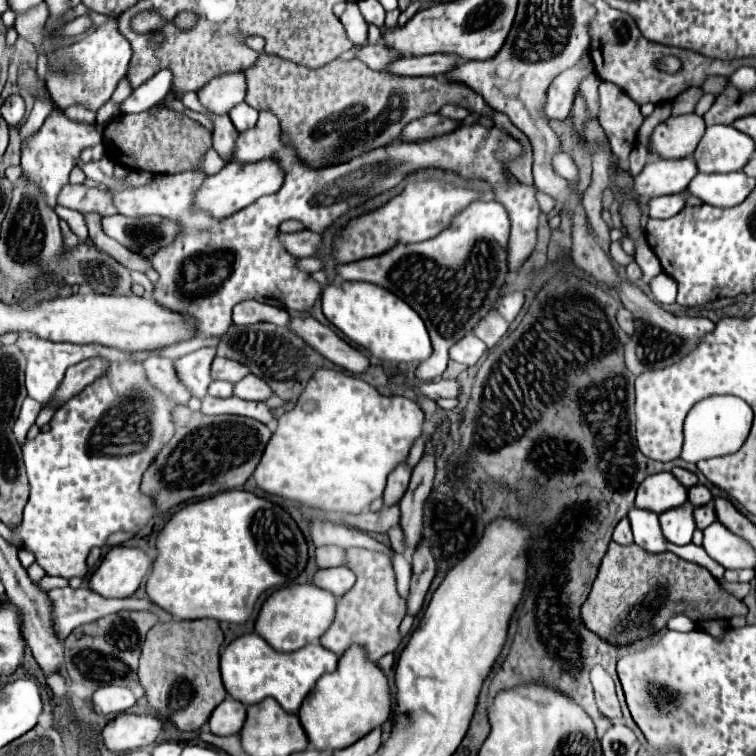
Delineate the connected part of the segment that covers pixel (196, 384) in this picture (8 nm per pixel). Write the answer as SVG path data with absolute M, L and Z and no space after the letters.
M200 348L192 354L186 354L174 360L174 368L182 384L194 398L204 398L206 390L212 382L210 378L210 364L216 356L216 348Z

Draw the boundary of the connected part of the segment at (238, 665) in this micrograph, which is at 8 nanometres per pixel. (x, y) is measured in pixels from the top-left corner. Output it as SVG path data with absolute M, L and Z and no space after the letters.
M244 634L236 638L226 646L224 654L220 656L222 680L232 698L250 706L272 696L278 700L282 708L286 708L286 712L294 712L294 714L298 712L302 700L312 690L316 680L326 672L334 672L336 664L338 664L338 656L322 648L320 644L308 644L296 652L284 654L270 648L270 644L266 644L266 640L258 634Z

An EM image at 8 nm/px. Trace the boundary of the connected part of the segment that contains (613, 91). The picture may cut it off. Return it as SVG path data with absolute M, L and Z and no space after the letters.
M602 82L598 118L606 136L612 136L612 152L622 162L628 160L638 128L644 122L640 106L630 100L630 96L626 96L626 92L622 92L616 84Z

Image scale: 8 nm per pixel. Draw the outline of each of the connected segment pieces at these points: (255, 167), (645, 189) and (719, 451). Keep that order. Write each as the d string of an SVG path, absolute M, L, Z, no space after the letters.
M260 160L254 164L226 164L218 174L206 176L202 186L194 192L192 208L208 212L212 218L222 220L226 216L232 216L234 212L250 206L256 202L260 196L274 194L284 182L284 172L274 160Z
M694 158L680 160L652 160L634 178L634 190L638 196L654 198L664 194L678 194L688 188L690 180L698 174Z
M716 394L716 396L708 396L700 400L698 404L692 406L692 410L686 416L684 448L682 448L680 458L686 462L698 462L704 458L714 458L714 456L736 452L748 438L752 420L754 420L754 412L742 398L728 396L728 394Z

